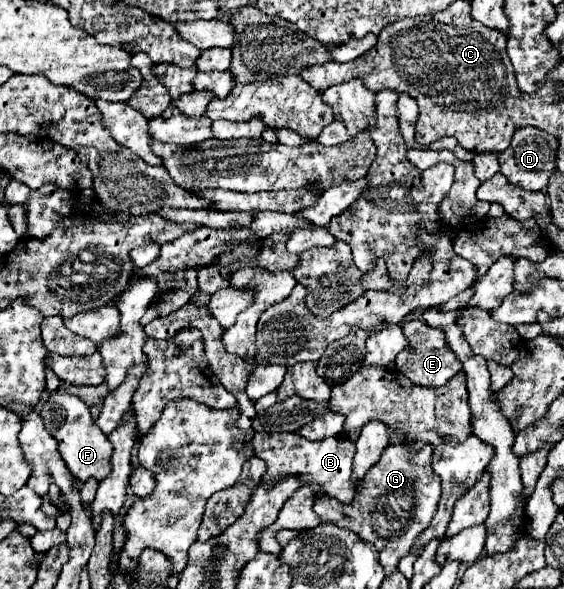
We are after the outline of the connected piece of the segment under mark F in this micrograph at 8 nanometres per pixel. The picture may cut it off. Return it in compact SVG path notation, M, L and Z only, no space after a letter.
M58 387L48 395L48 399L42 403L40 417L44 419L44 427L48 433L58 441L58 451L76 479L86 481L88 477L96 477L98 481L104 479L110 473L110 453L112 453L112 443L108 437L96 427L96 421L90 415L90 407L86 405L84 399L64 391Z

